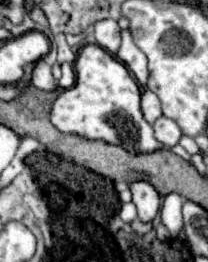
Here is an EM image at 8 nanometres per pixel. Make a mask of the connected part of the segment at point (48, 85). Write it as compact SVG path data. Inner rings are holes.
M44 59L36 61L36 65L34 65L32 85L36 85L38 89L44 89L44 91L54 91L56 89L56 81L54 81L54 77L50 73L50 67L46 65Z

